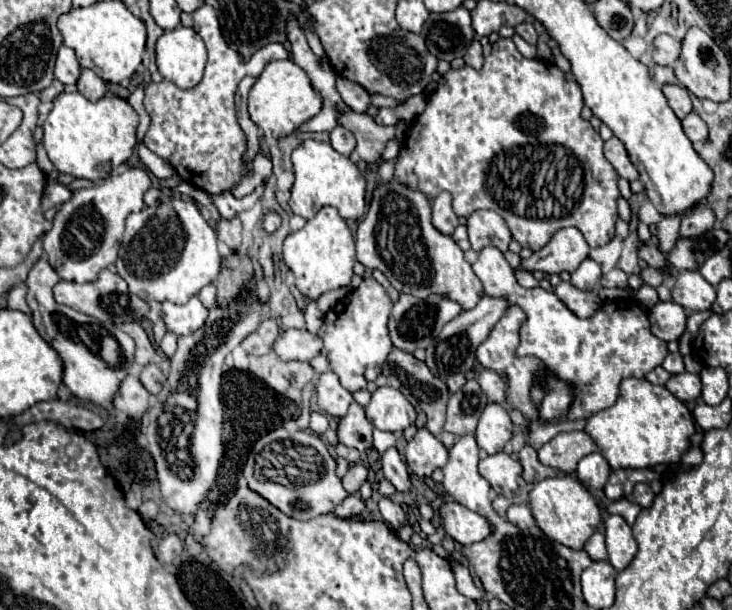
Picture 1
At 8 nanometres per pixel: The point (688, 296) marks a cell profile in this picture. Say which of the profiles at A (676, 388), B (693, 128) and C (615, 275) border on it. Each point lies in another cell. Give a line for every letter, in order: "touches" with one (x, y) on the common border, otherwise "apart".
A: apart
B: apart
C: apart

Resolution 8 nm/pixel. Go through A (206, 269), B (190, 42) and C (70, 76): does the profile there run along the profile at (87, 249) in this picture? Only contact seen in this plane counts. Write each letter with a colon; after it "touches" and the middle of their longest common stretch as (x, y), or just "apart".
A: touches (123, 233)
B: apart
C: apart

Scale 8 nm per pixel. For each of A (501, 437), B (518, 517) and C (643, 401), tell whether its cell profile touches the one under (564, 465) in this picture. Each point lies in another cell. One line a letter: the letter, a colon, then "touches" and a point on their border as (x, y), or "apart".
A: apart
B: apart
C: touches (592, 439)

